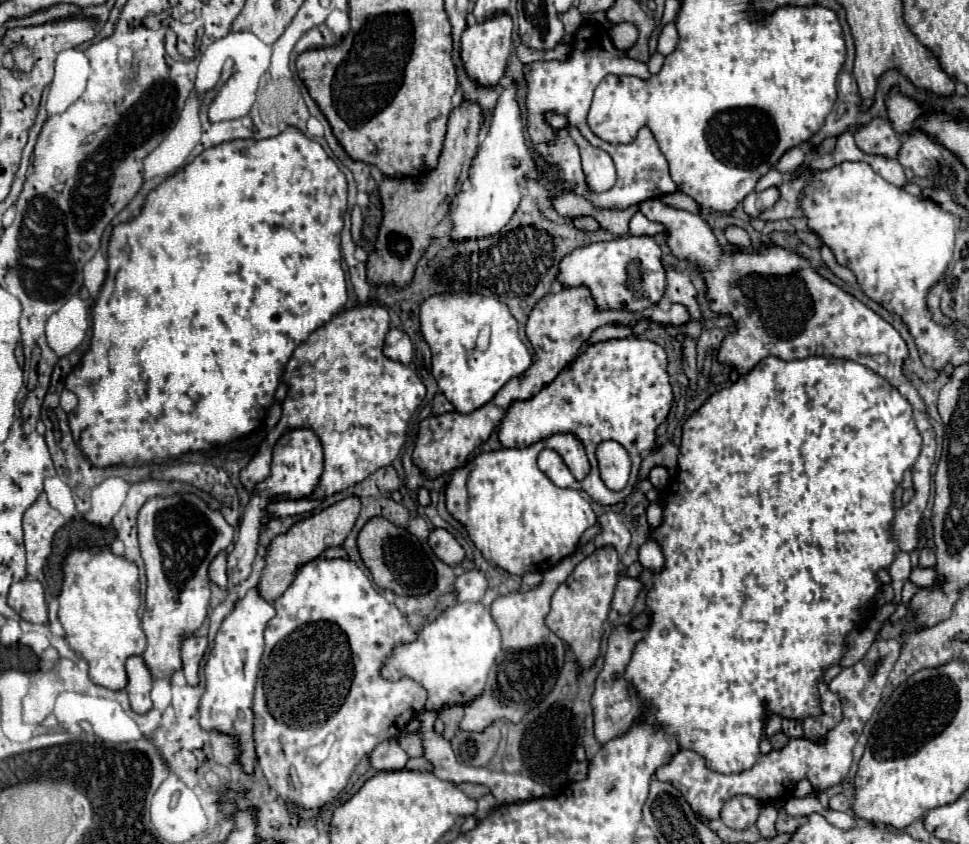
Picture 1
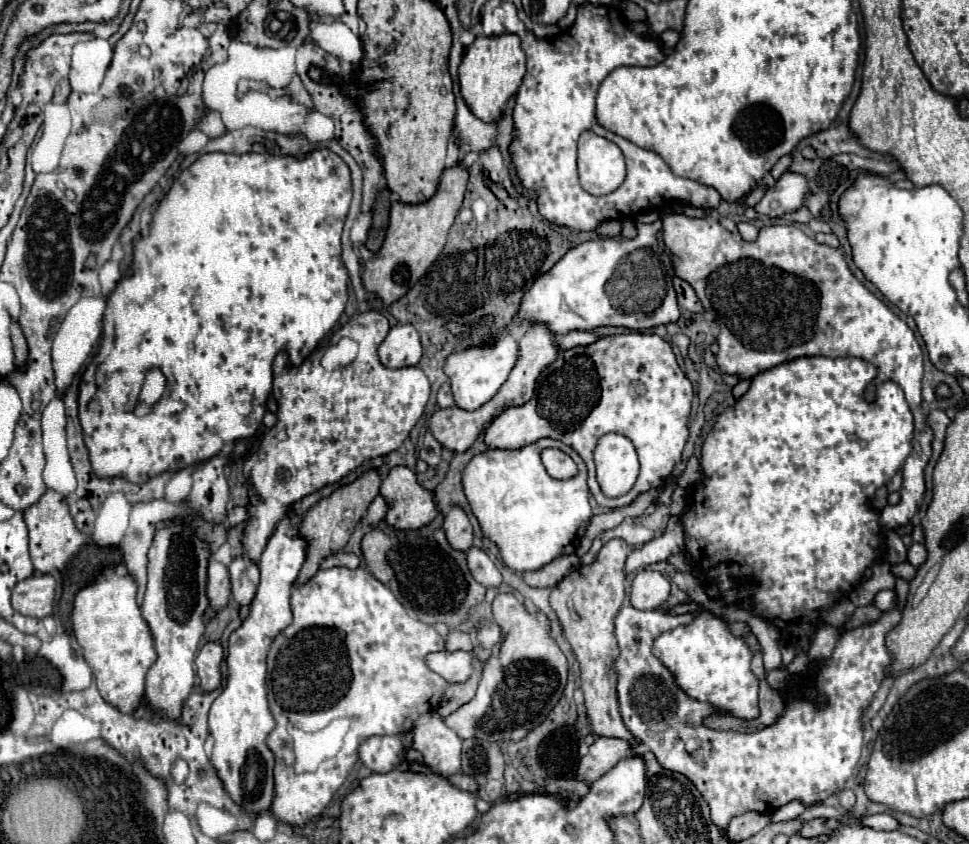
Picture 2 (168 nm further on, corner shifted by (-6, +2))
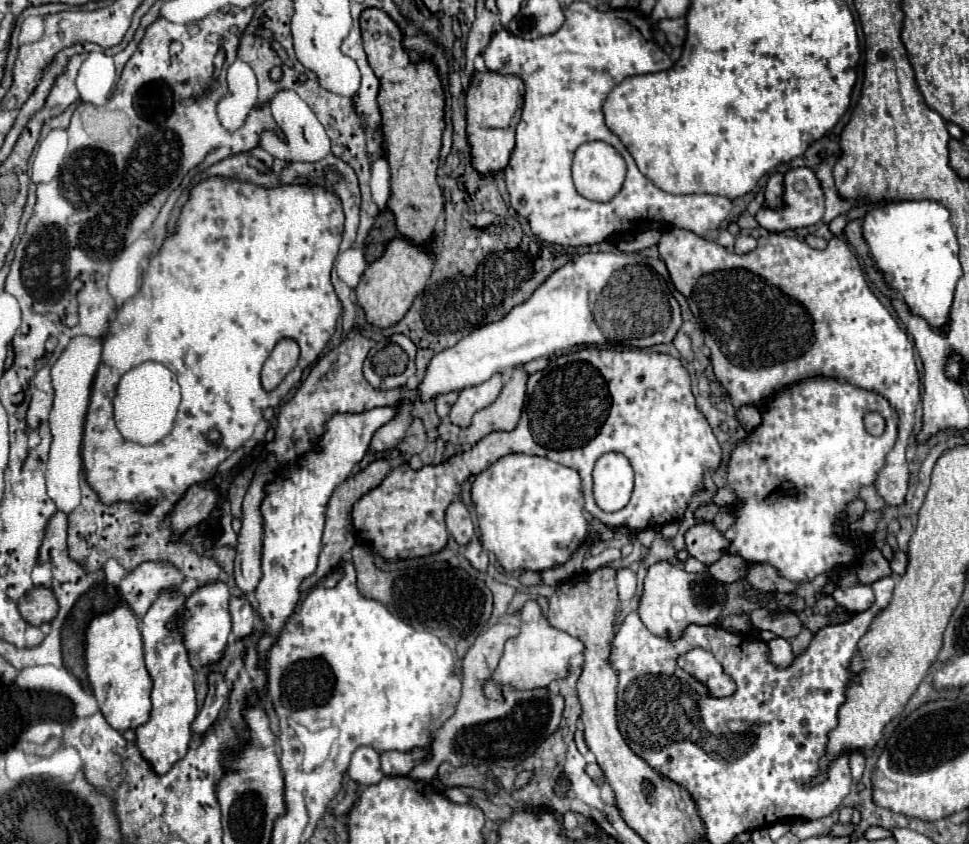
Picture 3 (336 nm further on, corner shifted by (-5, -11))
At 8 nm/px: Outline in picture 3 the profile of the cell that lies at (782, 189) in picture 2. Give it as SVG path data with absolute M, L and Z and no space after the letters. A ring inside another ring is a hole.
M799 167L785 173L785 191L783 191L783 207L771 209L761 207L755 215L757 223L767 231L785 231L797 227L809 227L821 221L825 213L825 197L819 185L819 179L813 171ZM805 181L805 189L797 191L795 183Z

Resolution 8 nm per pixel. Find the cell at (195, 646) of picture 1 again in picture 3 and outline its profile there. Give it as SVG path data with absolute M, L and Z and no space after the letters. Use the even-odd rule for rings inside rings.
M211 671L207 675L207 685L209 685L209 691L207 691L207 697L205 697L205 703L199 711L199 715L195 717L193 725L191 725L191 731L193 735L199 735L199 733L205 733L219 717L225 701L227 701L227 693L229 693L229 685L225 683L225 677L217 671Z

